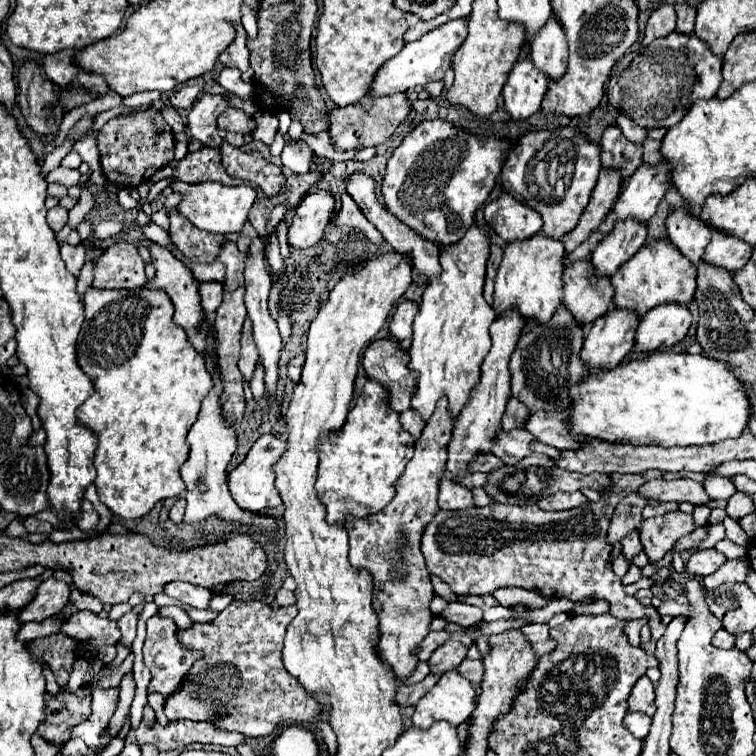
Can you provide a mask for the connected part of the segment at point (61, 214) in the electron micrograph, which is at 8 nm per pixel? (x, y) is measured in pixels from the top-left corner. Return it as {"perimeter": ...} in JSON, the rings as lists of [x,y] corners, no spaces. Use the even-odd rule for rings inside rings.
{"perimeter":[[[53,207],[53,209],[49,209],[49,213],[47,213],[47,223],[49,223],[49,227],[55,231],[55,233],[59,233],[65,225],[67,225],[67,209],[63,209],[63,207]]]}

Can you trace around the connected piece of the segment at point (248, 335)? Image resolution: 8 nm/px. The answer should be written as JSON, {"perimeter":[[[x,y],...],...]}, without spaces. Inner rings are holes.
{"perimeter":[[[247,317],[245,323],[243,323],[243,329],[241,329],[241,359],[239,359],[239,369],[241,369],[241,373],[247,381],[251,381],[251,377],[253,377],[257,357],[259,355],[257,355],[257,347],[255,347],[255,341],[253,341],[251,323],[249,323],[249,317]]]}

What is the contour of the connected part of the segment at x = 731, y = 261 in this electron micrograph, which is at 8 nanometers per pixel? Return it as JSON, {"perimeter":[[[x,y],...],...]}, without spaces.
{"perimeter":[[[713,231],[713,237],[705,249],[703,259],[729,271],[737,271],[751,259],[751,253],[753,247],[743,239],[727,235],[725,231]]]}

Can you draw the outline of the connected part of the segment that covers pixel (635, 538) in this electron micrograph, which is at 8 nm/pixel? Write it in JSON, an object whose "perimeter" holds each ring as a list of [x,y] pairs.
{"perimeter":[[[637,529],[631,531],[629,535],[625,535],[625,539],[621,541],[621,545],[623,545],[623,553],[627,555],[627,559],[633,559],[635,555],[639,555],[643,551],[643,545],[639,541],[639,531]]]}

